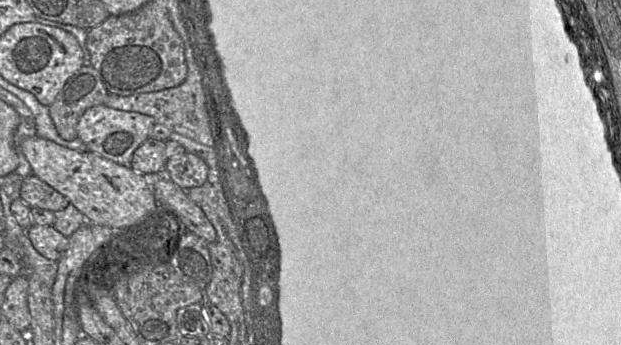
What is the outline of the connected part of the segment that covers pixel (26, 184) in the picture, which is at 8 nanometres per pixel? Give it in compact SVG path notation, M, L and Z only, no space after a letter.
M34 175L23 179L20 199L31 208L37 207L52 212L64 210L70 204L66 197Z

